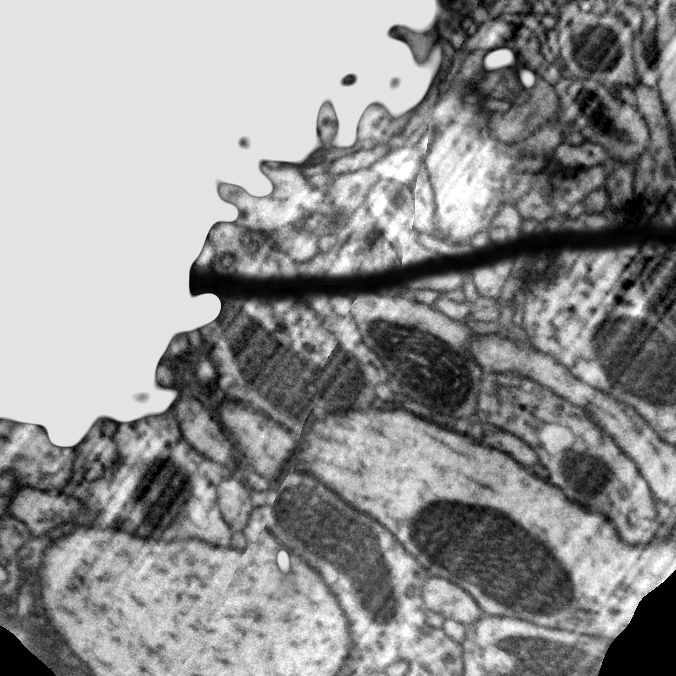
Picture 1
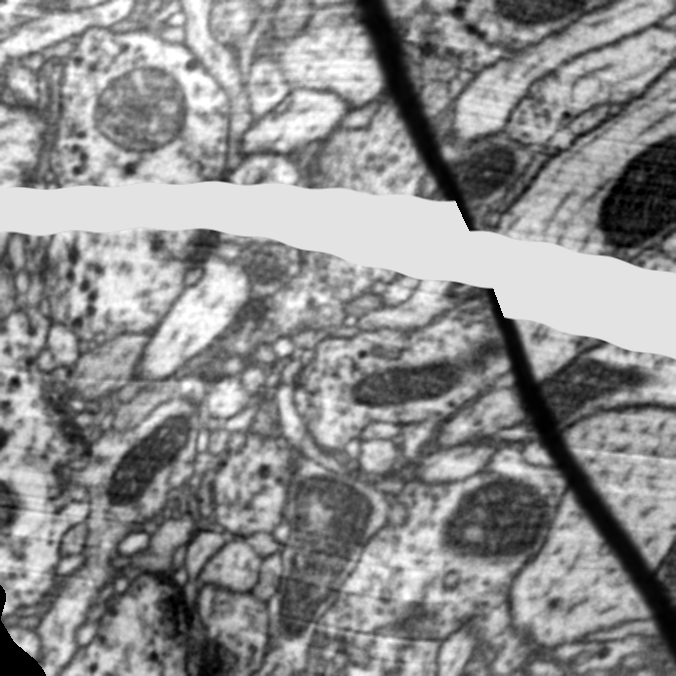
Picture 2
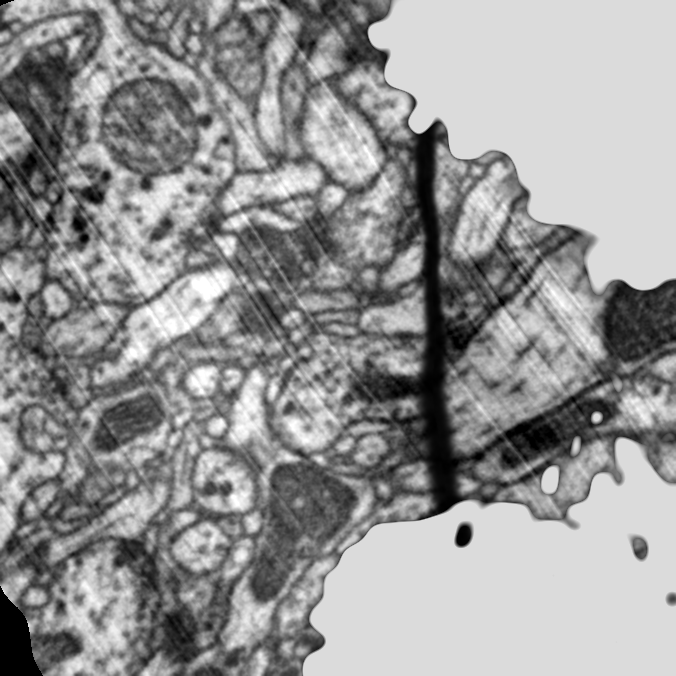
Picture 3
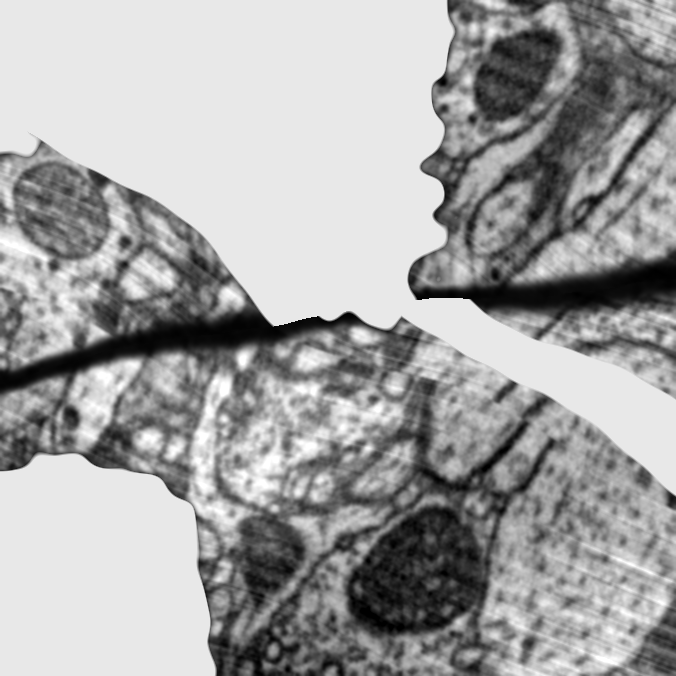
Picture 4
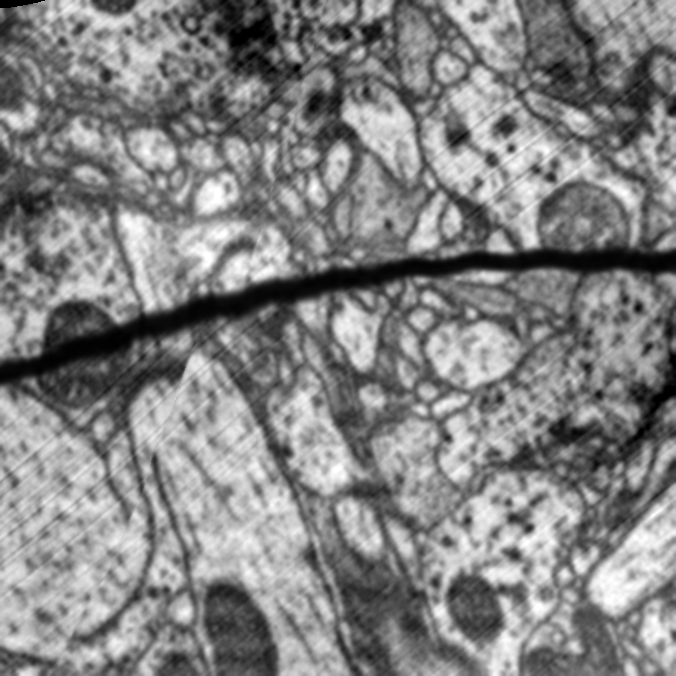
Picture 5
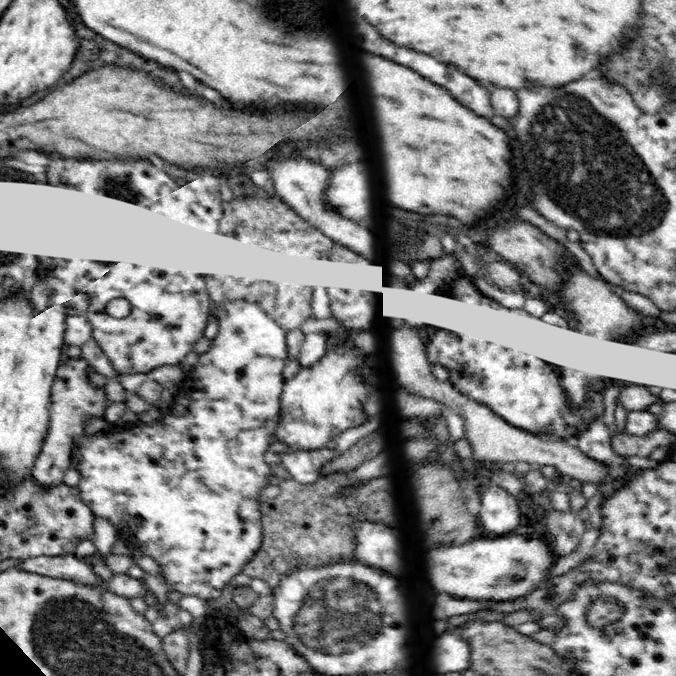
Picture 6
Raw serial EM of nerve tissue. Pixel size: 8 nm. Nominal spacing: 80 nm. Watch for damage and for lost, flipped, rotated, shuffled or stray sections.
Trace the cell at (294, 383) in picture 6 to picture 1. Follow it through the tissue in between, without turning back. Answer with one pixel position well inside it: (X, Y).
(473, 173)

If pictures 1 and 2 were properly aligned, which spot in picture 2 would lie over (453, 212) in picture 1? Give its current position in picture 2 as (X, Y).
(359, 71)

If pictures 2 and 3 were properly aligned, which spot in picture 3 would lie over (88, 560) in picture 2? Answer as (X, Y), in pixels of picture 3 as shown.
(56, 522)

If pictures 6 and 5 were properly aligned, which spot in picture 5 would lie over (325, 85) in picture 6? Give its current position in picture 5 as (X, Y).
(270, 568)

